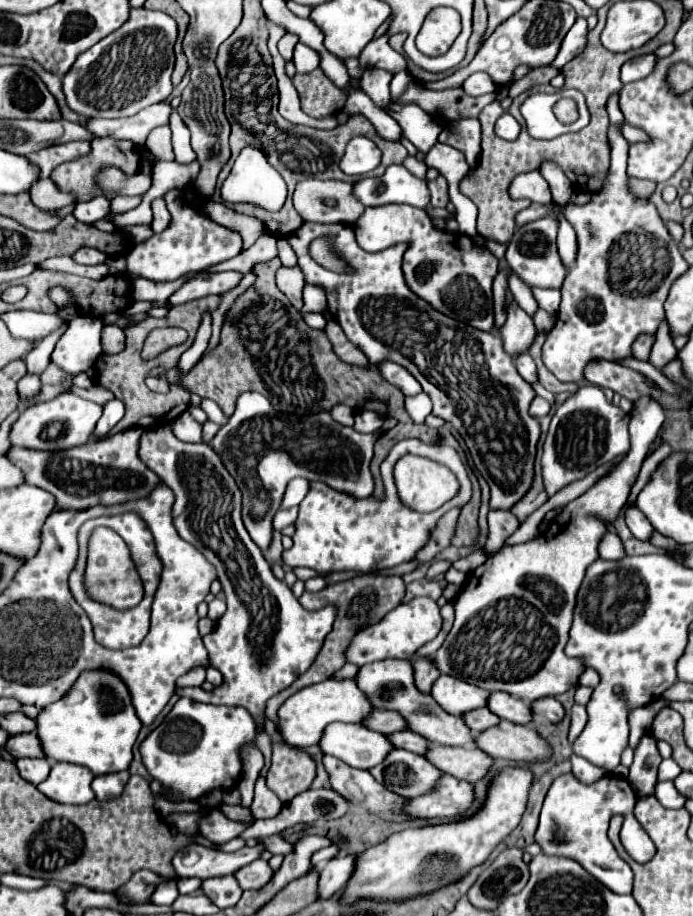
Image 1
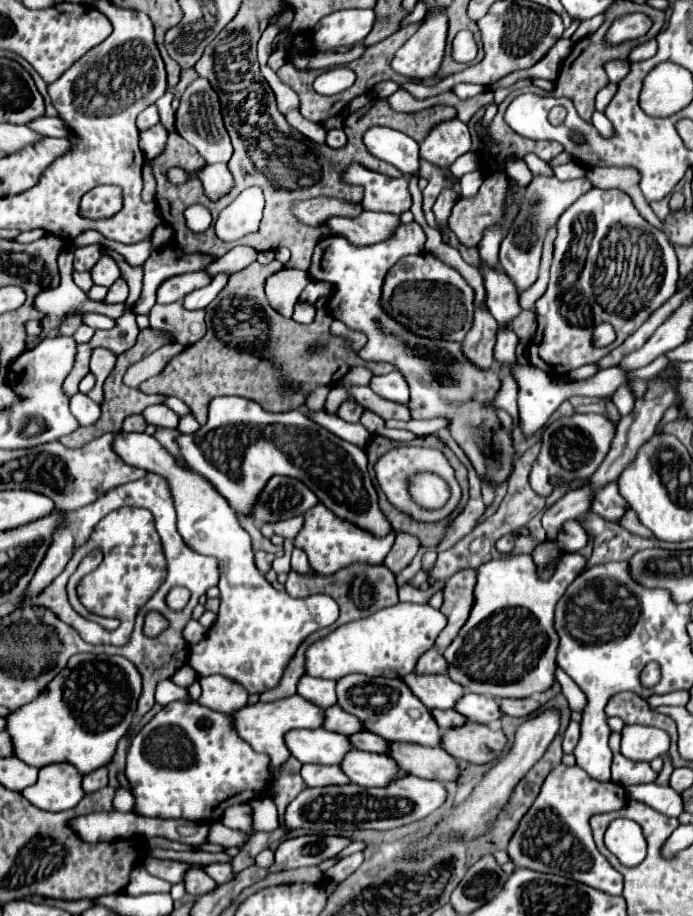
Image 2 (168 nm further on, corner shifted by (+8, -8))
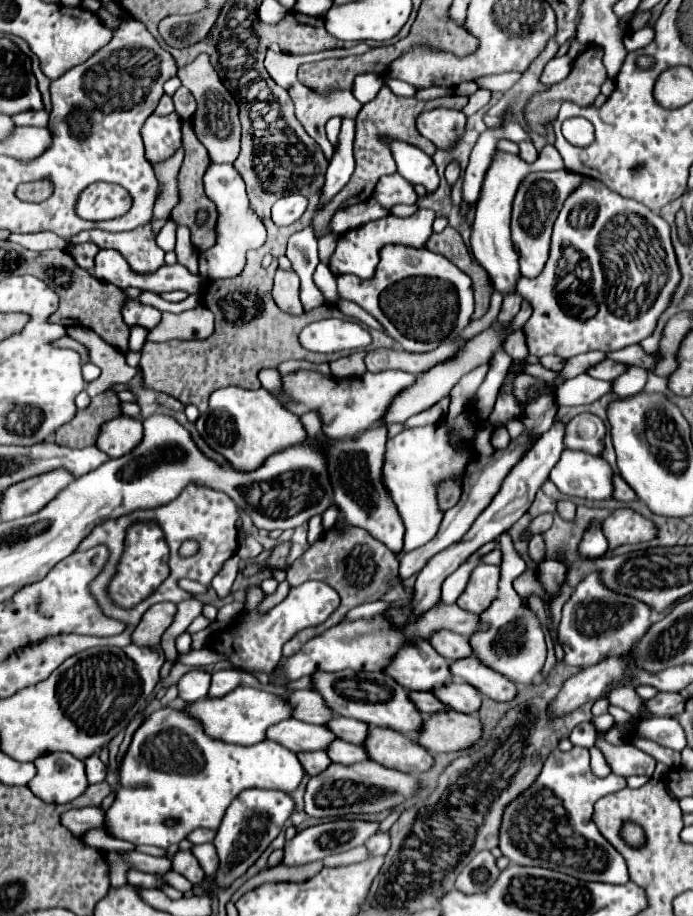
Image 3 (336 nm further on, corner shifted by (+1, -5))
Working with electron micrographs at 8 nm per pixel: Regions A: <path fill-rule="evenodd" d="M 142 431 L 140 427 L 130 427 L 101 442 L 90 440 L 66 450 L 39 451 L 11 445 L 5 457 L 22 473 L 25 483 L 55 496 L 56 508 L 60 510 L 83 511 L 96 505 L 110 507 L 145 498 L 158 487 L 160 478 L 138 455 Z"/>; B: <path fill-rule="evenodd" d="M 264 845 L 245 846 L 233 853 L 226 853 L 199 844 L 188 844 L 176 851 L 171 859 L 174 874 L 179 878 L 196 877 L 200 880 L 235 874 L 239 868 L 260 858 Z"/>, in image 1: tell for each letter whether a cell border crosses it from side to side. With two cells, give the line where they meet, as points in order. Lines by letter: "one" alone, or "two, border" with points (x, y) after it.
A: one
B: one

